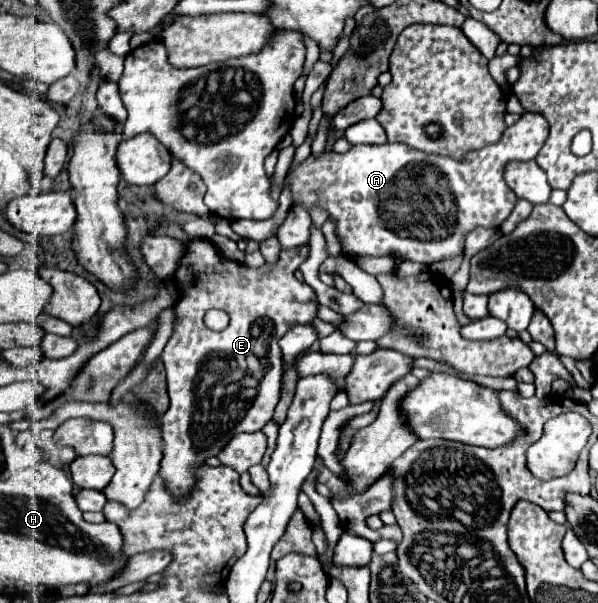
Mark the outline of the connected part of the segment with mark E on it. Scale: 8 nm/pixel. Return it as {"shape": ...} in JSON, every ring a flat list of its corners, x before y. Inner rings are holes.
{"shape":[[173,223,163,225,155,235,169,235,187,243,185,255,181,257,179,267,175,271,175,281,181,289,181,299,177,305,177,325,169,343,161,353,165,369,169,369,167,389,171,397,169,411,161,417,163,429,161,475,173,495,185,495,193,489,195,483,191,471,197,465,201,465,207,457,215,457,227,445,233,433,259,431,273,417,275,405,279,403,281,395,281,373,283,373,279,339,295,325,307,325,317,317,317,295,307,283,297,281,293,275,295,269,305,261,307,247,281,251,279,261,271,269,269,265,251,269,247,265,239,265,235,261,221,257,211,241,189,237,187,233,183,233,181,227],[213,307,223,309,229,315,231,321,225,331,211,331,205,327,203,315]]}

